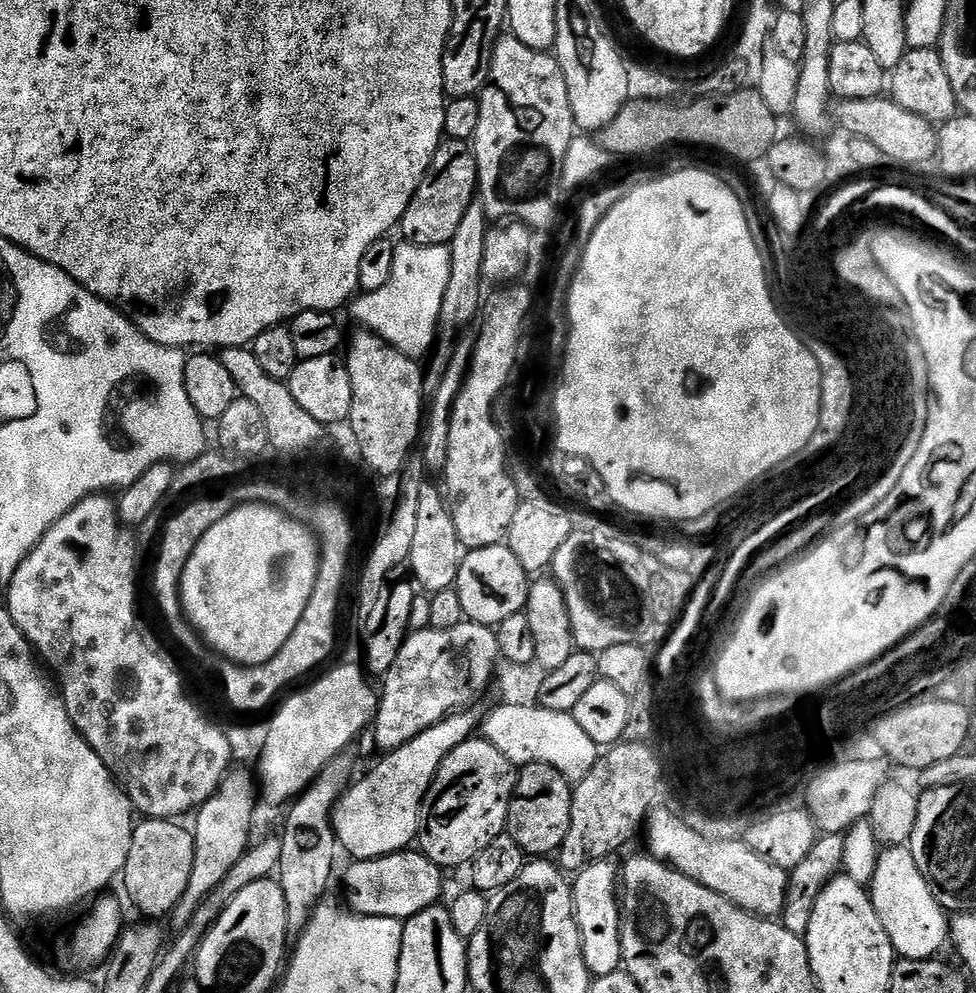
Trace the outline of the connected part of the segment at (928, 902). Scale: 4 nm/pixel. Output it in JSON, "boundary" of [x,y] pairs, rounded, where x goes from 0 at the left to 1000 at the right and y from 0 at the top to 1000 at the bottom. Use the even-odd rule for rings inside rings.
{"boundary":[[[910,852],[900,864],[900,876],[891,891],[891,901],[904,934],[916,953],[919,964],[927,967],[953,967],[964,962],[973,947],[973,926],[959,904],[954,889],[941,876],[930,852]]]}

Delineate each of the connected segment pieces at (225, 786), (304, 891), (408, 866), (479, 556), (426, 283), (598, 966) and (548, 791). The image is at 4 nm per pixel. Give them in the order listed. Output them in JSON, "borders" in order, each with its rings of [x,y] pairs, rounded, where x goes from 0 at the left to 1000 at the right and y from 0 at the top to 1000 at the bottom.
{"borders":[[[[241,773],[231,780],[220,800],[210,810],[205,811],[200,819],[199,876],[195,876],[191,900],[186,900],[182,912],[174,920],[174,927],[176,926],[180,937],[192,933],[204,910],[232,884],[232,880],[240,875],[244,866],[256,854],[256,847],[259,845],[257,824],[264,813],[264,785],[252,774]]],[[[349,759],[336,768],[327,780],[302,805],[288,839],[289,860],[283,878],[293,903],[293,928],[296,940],[310,939],[324,911],[335,901],[340,881],[344,839],[340,832],[340,817],[353,796],[360,791],[363,767],[360,760]]],[[[415,856],[387,865],[362,867],[351,882],[357,904],[355,910],[362,921],[398,923],[413,928],[450,909],[456,881],[454,875],[441,868],[432,858]]],[[[519,547],[486,552],[474,557],[466,593],[473,605],[476,621],[485,628],[511,630],[523,618],[538,615],[543,589],[543,577],[531,566]]],[[[417,244],[407,245],[404,256],[404,276],[389,292],[366,297],[360,303],[361,318],[370,331],[385,334],[397,346],[402,346],[412,356],[423,361],[438,360],[449,342],[453,299],[457,296],[457,284],[461,284],[463,252],[459,248],[428,248]]],[[[623,864],[611,866],[589,879],[585,887],[590,927],[596,941],[596,965],[600,965],[600,973],[608,984],[629,981],[637,975],[633,874],[627,868]]],[[[536,770],[520,813],[519,841],[525,842],[542,863],[561,864],[573,859],[580,846],[580,836],[584,836],[587,797],[587,791],[568,771]]]]}

